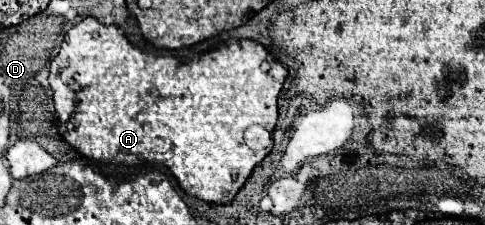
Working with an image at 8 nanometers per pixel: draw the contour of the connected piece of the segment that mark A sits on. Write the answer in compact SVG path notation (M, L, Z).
M86 17L84 21L76 23L74 27L70 27L70 31L64 37L64 43L60 47L60 53L56 55L56 59L50 65L50 87L54 91L54 107L56 113L60 117L60 131L62 137L74 145L82 155L96 159L96 161L112 161L116 165L140 165L140 163L160 163L166 165L172 175L178 179L180 187L192 195L198 197L202 201L208 203L230 203L234 199L234 195L240 191L240 187L246 183L246 179L250 177L252 169L272 151L272 143L260 151L250 149L244 143L244 131L252 125L260 125L264 127L268 133L274 131L276 127L276 119L278 119L278 93L284 85L288 77L288 69L276 61L264 45L260 45L258 41L252 39L228 39L226 43L222 43L216 49L210 49L206 53L202 53L196 59L190 61L180 61L172 55L154 55L154 53L146 53L142 49L138 49L136 45L132 45L126 37L126 33L118 27L118 25L102 25L100 21L96 21L94 17Z

